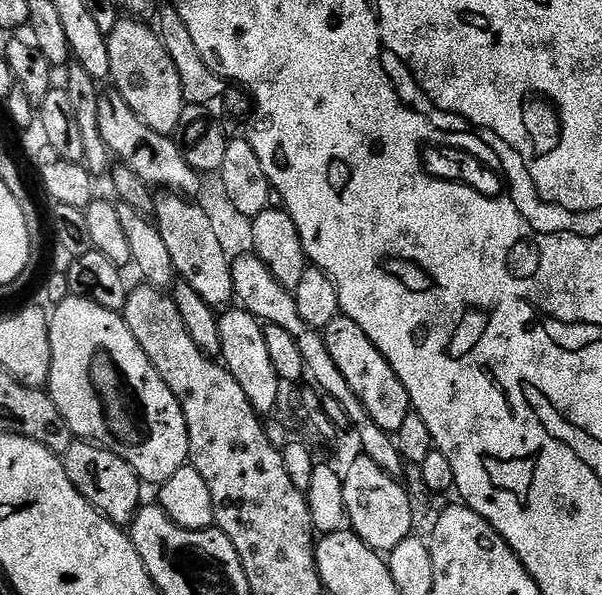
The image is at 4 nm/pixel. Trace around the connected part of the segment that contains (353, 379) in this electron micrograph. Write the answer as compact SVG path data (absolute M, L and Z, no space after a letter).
M345 315L332 319L325 327L324 336L332 359L336 359L336 367L340 367L340 375L348 379L348 387L356 391L376 427L391 435L398 434L404 419L412 412L412 406L404 383L400 383L396 371L392 371L382 352L372 343L372 339L368 339L368 335L364 335L362 328Z

